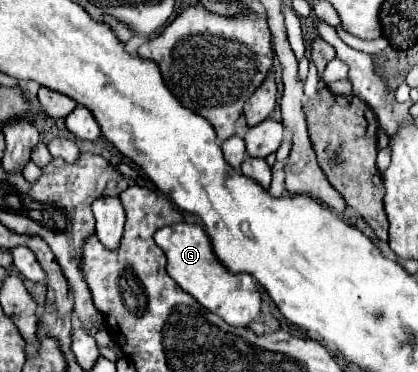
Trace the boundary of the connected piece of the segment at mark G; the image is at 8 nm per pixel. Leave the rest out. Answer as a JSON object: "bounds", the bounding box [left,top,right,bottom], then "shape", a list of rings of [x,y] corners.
{"bounds":[154,222,262,328],"shape":[[[180,222],[180,224],[164,226],[156,232],[154,240],[168,258],[168,266],[166,266],[168,274],[178,282],[178,286],[184,292],[194,296],[204,308],[220,316],[230,326],[246,328],[252,320],[260,316],[262,298],[254,278],[250,274],[232,274],[226,266],[222,266],[222,262],[216,258],[212,250],[210,236],[200,224]]]}

